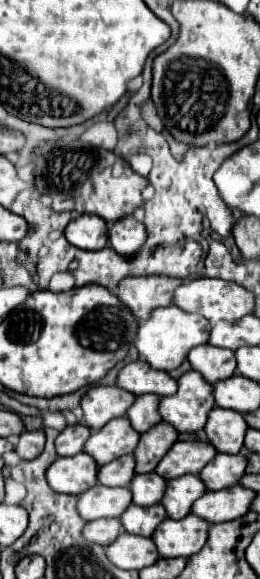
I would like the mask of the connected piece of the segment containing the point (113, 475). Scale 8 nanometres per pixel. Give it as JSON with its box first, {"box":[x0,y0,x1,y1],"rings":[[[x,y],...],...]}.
{"box":[97,454,135,486],"rings":[[[127,454],[123,458],[117,458],[117,460],[101,466],[97,480],[103,486],[129,486],[131,478],[135,476],[133,468],[135,468],[135,460],[131,454]]]}

